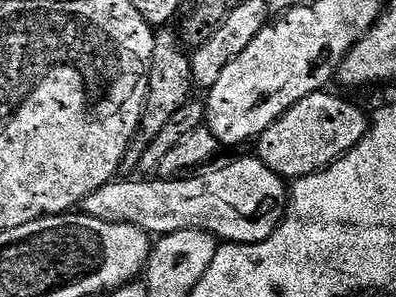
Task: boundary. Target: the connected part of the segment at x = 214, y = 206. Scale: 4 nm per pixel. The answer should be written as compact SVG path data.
M258 156L239 158L208 174L198 174L159 182L112 180L83 199L81 210L97 220L128 222L152 236L182 230L207 230L224 243L243 246L265 241L283 221L289 201L288 183Z

